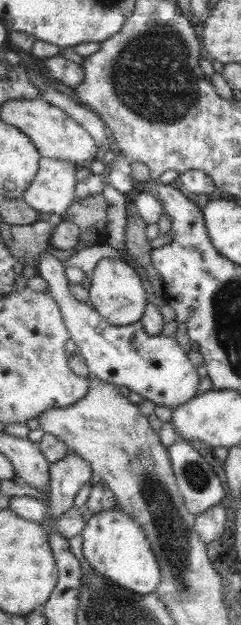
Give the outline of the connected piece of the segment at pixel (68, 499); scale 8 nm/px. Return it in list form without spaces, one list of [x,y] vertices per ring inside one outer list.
[[[68,449],[67,455],[61,460],[50,464],[50,494],[49,511],[54,518],[63,516],[73,508],[75,496],[79,490],[91,483],[94,478],[94,470],[75,450]]]

